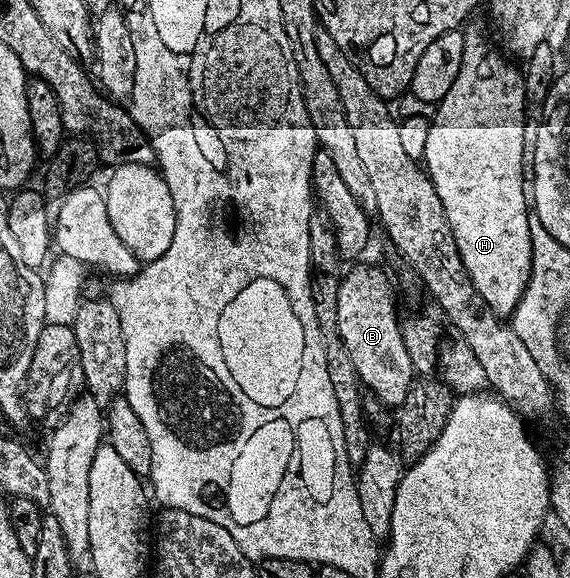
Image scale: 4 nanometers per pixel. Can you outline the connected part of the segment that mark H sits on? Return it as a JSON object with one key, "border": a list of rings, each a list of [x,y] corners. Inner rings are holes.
{"border":[[[468,31],[463,41],[463,68],[457,70],[455,84],[434,109],[421,160],[437,190],[437,198],[441,198],[441,206],[445,206],[445,218],[449,218],[463,268],[487,305],[499,317],[507,318],[517,302],[521,302],[531,273],[533,220],[529,215],[529,192],[522,174],[523,111],[529,108],[529,101],[523,88],[522,71],[518,67],[515,69],[502,51],[499,53],[479,32]]]}

